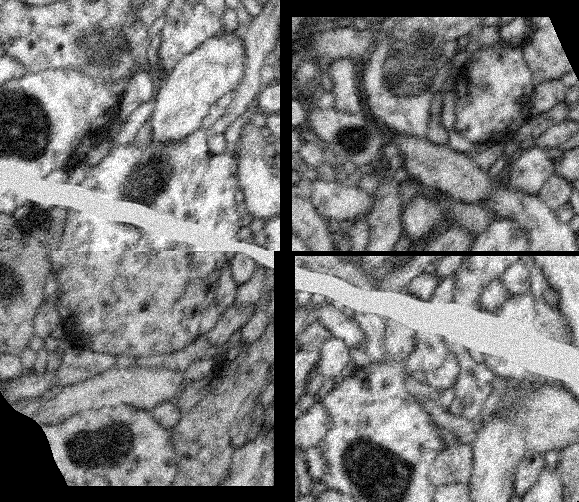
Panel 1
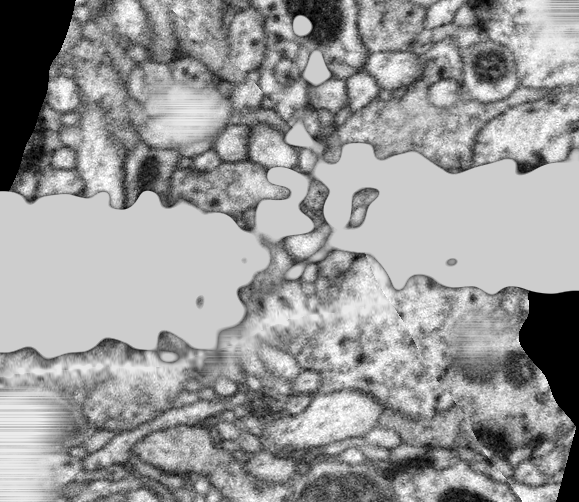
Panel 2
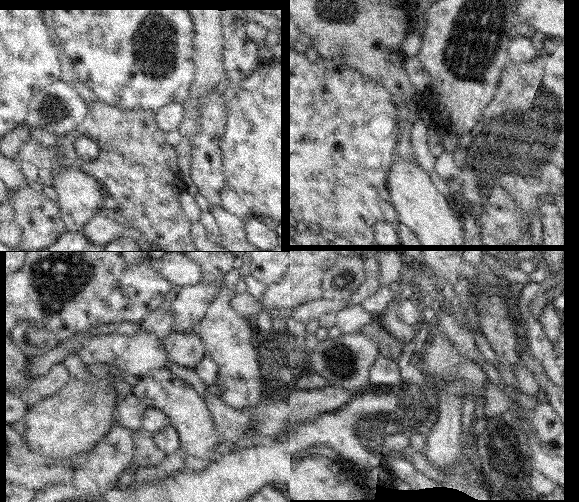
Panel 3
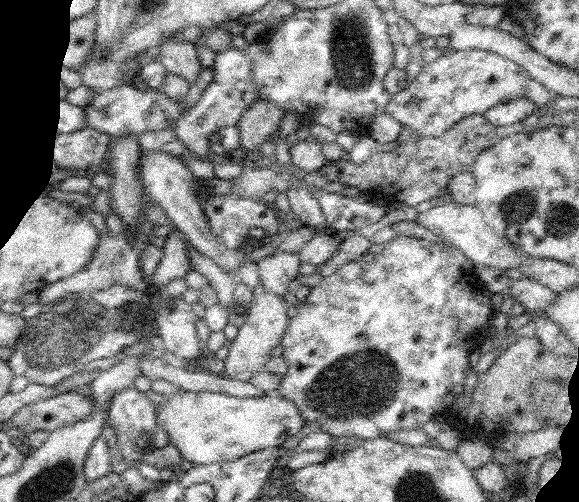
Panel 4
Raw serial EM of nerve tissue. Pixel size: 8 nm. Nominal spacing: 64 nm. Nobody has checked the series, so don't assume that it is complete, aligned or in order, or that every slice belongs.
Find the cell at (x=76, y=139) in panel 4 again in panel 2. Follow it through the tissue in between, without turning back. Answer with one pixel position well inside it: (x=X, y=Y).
(x=55, y=188)

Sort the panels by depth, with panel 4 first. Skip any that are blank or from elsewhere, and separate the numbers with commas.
4, 1, 3, 2

